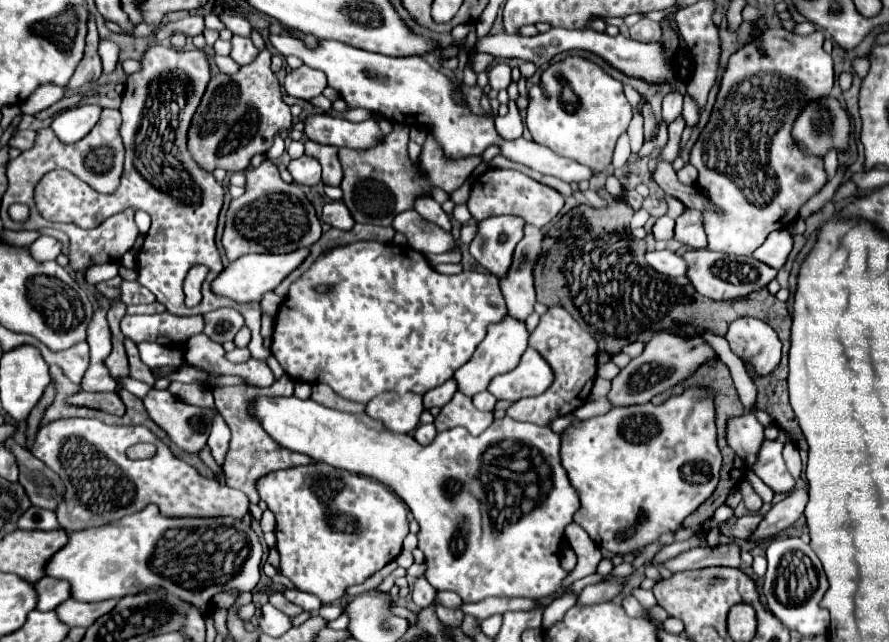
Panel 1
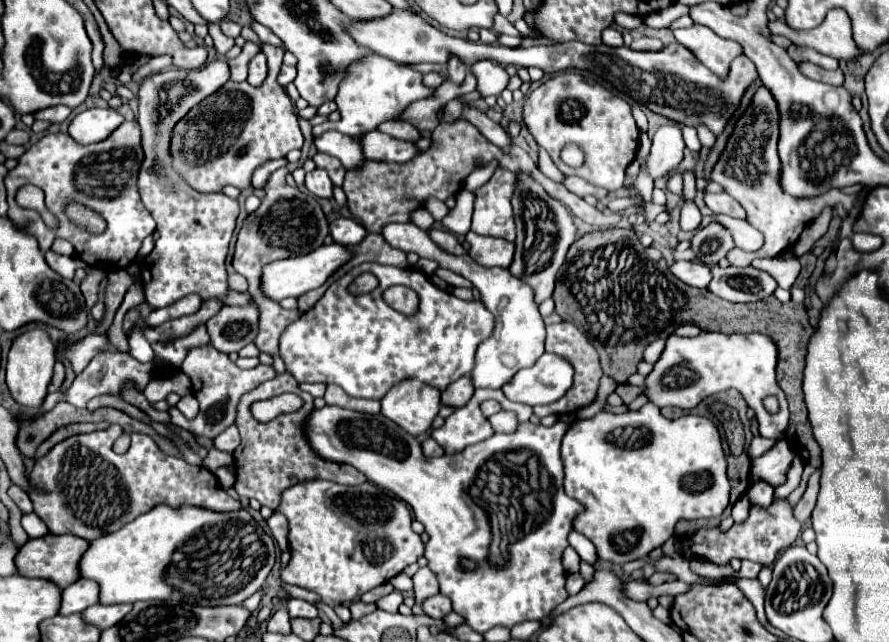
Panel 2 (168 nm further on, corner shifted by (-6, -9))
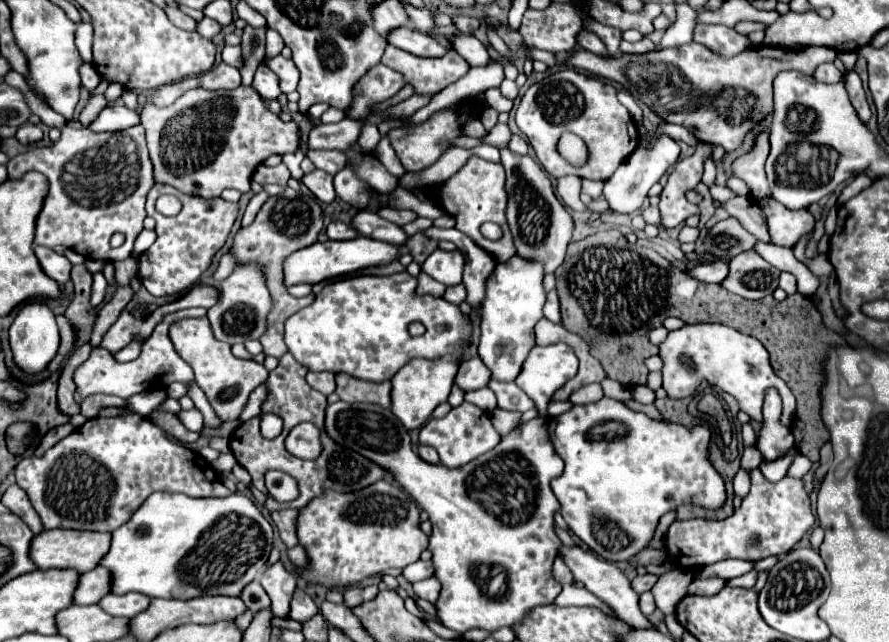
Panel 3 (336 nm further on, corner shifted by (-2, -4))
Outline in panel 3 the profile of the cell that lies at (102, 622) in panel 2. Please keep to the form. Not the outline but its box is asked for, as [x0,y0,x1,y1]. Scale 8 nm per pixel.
[99,593,151,617]

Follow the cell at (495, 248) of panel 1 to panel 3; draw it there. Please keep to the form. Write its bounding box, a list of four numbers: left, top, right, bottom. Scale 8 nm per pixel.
[423,227,495,309]

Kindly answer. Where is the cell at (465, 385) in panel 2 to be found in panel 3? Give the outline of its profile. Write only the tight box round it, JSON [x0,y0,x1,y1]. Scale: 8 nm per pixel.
[455,357,491,391]

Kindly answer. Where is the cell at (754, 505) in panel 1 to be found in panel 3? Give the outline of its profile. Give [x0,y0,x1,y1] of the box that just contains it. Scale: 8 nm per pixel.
[759,447,799,481]

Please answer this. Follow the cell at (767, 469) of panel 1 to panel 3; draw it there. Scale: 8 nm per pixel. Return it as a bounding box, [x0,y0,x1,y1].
[757,391,793,459]

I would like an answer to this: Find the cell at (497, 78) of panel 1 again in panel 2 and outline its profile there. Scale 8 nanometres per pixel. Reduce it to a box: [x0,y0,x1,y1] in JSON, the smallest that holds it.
[471,60,509,96]

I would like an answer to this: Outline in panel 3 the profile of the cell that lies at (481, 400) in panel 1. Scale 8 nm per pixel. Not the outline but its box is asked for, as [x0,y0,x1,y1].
[465,387,497,411]

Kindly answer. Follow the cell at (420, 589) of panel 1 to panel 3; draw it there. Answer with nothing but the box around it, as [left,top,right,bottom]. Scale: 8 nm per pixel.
[401,561,433,583]

